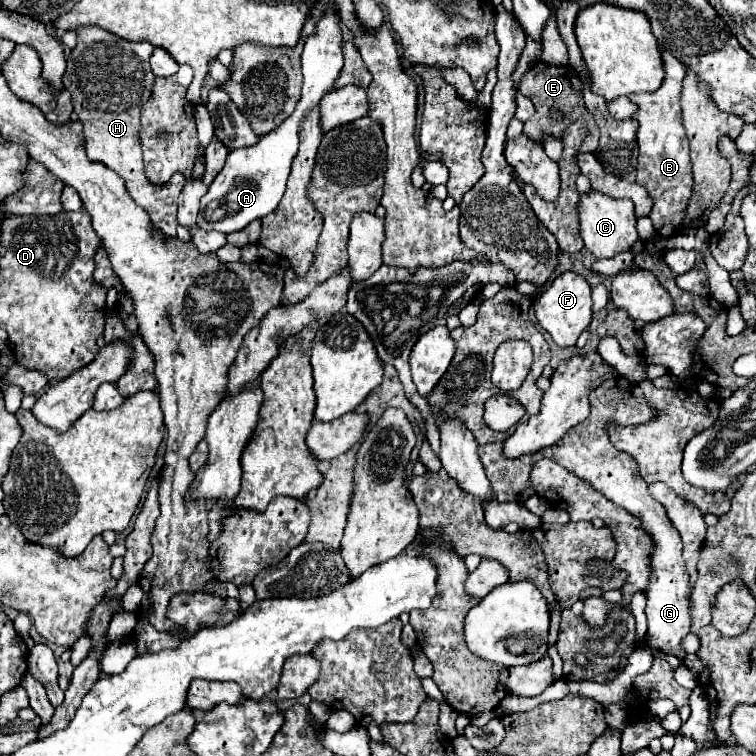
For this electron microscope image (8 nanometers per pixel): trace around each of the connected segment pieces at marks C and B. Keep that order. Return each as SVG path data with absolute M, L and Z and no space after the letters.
M590 191L588 195L582 195L580 201L580 233L584 239L586 249L596 259L610 259L618 253L624 253L634 247L634 243L640 241L636 231L636 215L634 205L630 199L612 199L598 191Z
M662 51L664 59L664 83L658 91L652 93L636 93L630 95L634 103L638 103L638 111L634 119L640 123L636 131L640 155L638 155L638 175L636 181L640 185L646 185L650 197L654 199L654 207L650 211L650 219L654 223L654 229L660 237L674 235L686 217L686 207L692 195L692 163L690 163L690 147L686 139L686 131L682 125L680 115L680 91L684 81L684 65L670 57L670 53Z

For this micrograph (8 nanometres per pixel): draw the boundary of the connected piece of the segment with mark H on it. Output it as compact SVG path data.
M98 27L78 29L78 45L68 57L62 85L70 91L74 113L78 113L78 119L84 125L88 159L100 161L108 169L116 171L124 179L130 197L150 213L152 223L166 233L166 237L176 237L178 195L184 189L186 179L175 173L166 184L160 187L152 185L144 175L142 149L138 145L138 113L148 101L154 85L154 73L148 63L152 49L154 47L146 41L122 41Z

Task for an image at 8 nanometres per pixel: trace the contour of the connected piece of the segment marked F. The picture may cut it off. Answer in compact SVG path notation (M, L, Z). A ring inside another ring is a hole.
M566 271L564 275L556 277L550 287L542 293L542 297L534 303L534 313L538 323L552 335L552 339L560 347L572 347L576 345L582 331L588 329L592 323L592 297L590 297L590 285L584 277L580 277L574 271Z

